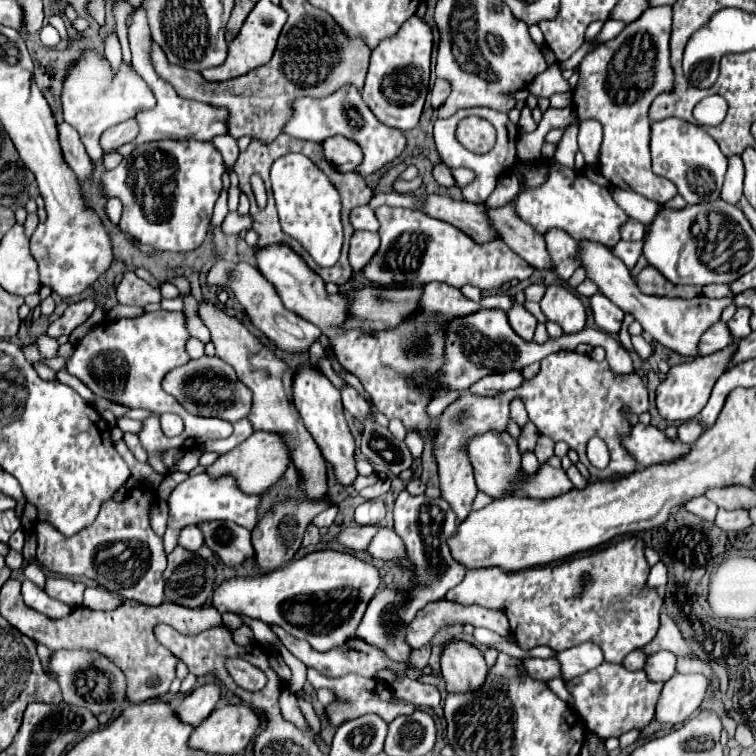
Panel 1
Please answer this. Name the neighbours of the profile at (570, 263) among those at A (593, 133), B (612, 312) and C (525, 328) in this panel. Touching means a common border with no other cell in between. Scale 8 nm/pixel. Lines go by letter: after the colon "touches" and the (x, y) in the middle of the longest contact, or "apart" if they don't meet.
A: apart
B: apart
C: apart

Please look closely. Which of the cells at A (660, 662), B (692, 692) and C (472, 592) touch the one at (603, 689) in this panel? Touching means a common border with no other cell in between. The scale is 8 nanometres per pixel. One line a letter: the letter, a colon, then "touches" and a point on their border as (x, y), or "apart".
A: touches (651, 679)
B: touches (657, 700)
C: touches (612, 662)

